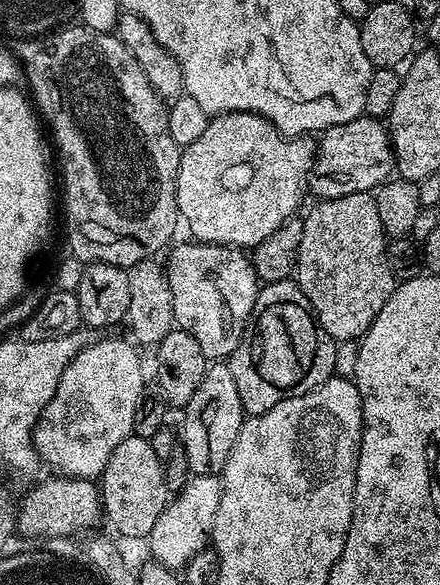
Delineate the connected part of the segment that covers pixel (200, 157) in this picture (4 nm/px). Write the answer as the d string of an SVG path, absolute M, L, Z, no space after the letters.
M224 111L221 115L214 115L210 118L207 130L193 142L187 145L181 152L179 161L179 173L177 174L177 210L180 218L189 222L189 231L194 240L199 243L214 243L224 247L240 247L242 249L252 249L260 245L279 225L283 225L288 219L294 218L298 214L297 206L301 203L301 198L307 195L309 176L313 173L313 156L315 154L314 140L309 137L290 137L281 134L272 123L268 123L261 115L256 115L250 111Z

